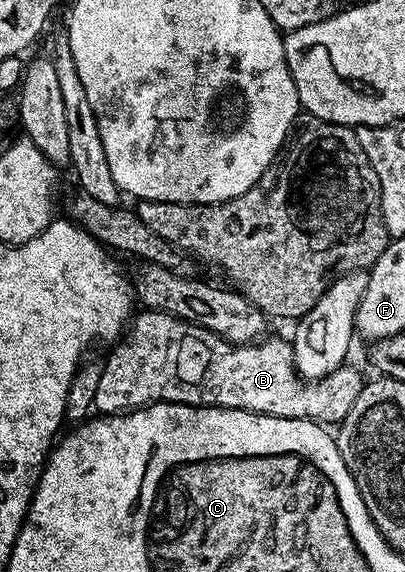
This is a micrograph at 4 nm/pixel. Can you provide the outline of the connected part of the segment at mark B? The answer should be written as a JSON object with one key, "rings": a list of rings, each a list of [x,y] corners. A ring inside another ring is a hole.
{"rings":[[[143,309],[140,312],[130,320],[121,341],[108,350],[112,351],[103,363],[94,405],[94,410],[103,415],[126,413],[136,407],[147,407],[150,403],[188,403],[194,407],[228,407],[256,411],[259,415],[314,419],[324,425],[338,425],[349,409],[353,409],[353,401],[357,401],[365,382],[364,376],[359,376],[351,365],[338,367],[324,379],[304,381],[295,369],[295,349],[288,340],[286,343],[283,339],[267,337],[262,341],[236,345],[209,329],[187,323],[164,311]]]}

